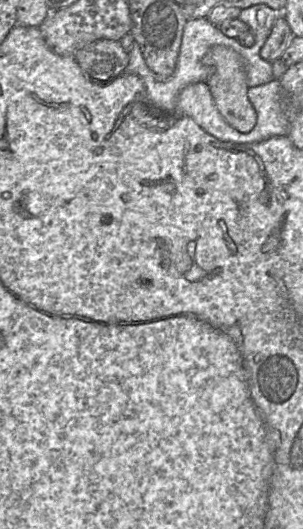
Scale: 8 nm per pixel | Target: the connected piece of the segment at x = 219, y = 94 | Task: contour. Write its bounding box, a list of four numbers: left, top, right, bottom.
[202,45,257,133]

